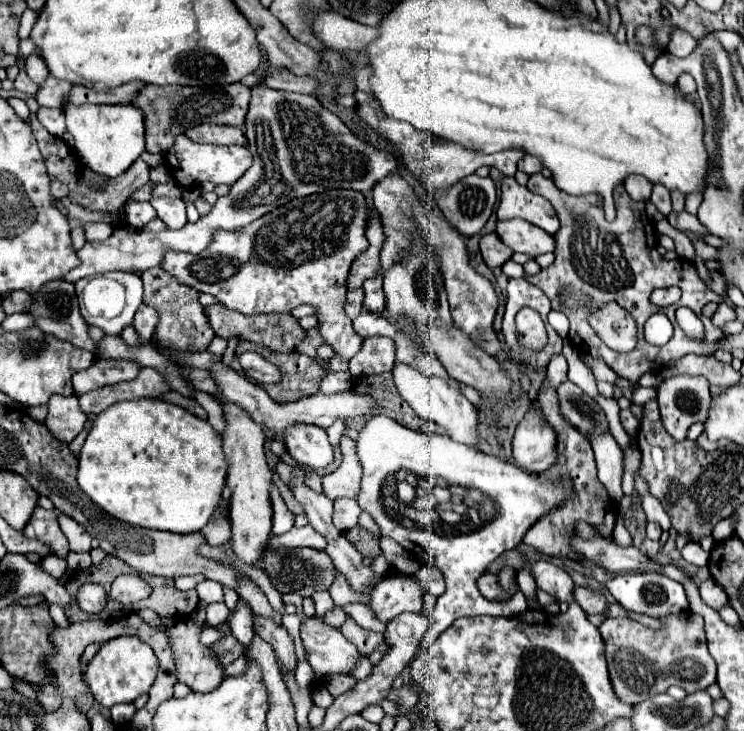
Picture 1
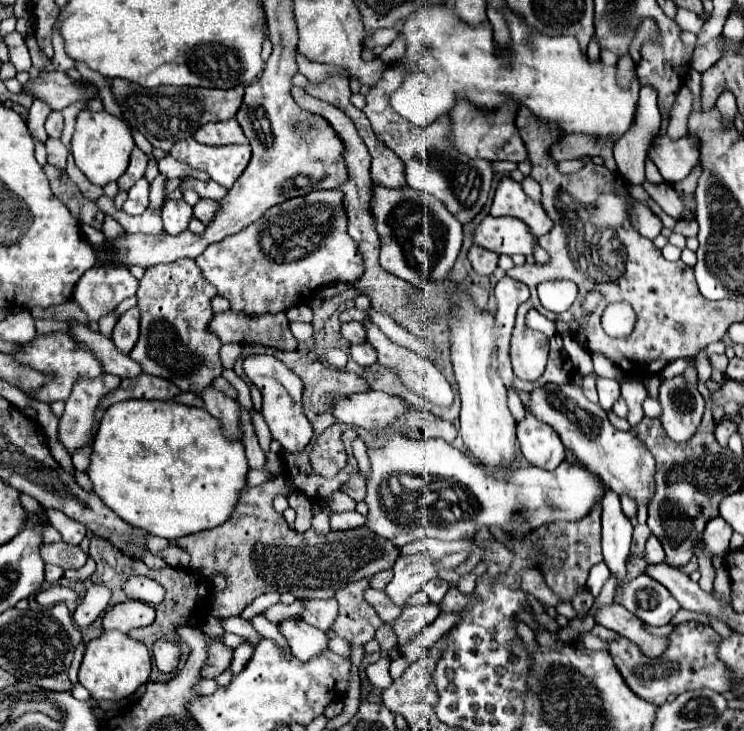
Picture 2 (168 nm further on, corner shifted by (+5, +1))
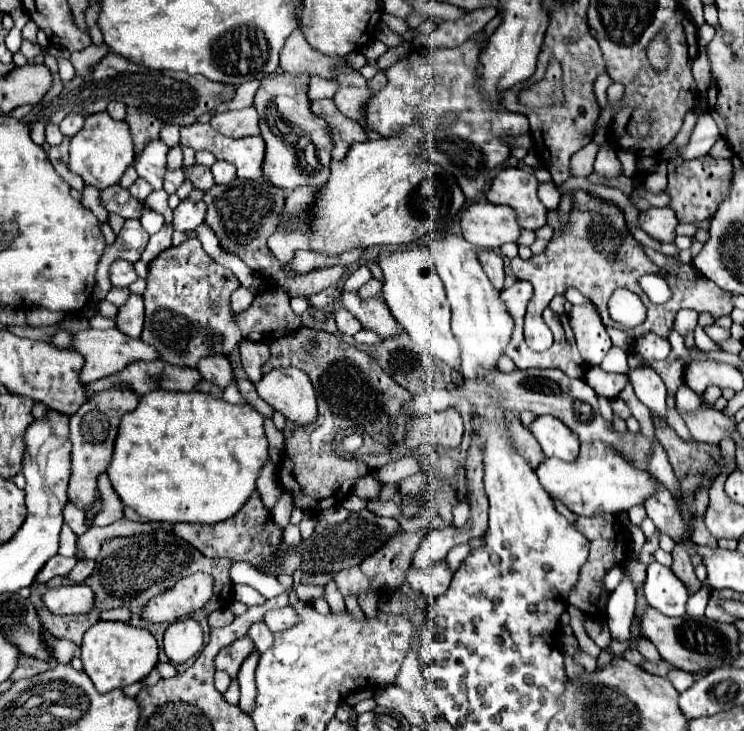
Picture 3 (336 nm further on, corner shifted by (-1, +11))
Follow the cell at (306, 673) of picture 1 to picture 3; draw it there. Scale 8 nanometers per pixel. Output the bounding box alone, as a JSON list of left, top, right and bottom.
[233,584,265,606]

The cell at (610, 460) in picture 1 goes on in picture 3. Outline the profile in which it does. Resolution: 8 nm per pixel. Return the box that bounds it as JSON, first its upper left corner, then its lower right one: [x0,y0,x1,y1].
[607,574,635,642]

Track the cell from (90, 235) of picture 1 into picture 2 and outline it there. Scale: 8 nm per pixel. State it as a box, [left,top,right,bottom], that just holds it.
[101,216,123,240]

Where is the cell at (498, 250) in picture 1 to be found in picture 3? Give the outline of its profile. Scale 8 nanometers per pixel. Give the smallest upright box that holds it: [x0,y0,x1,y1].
[479,250,505,292]

